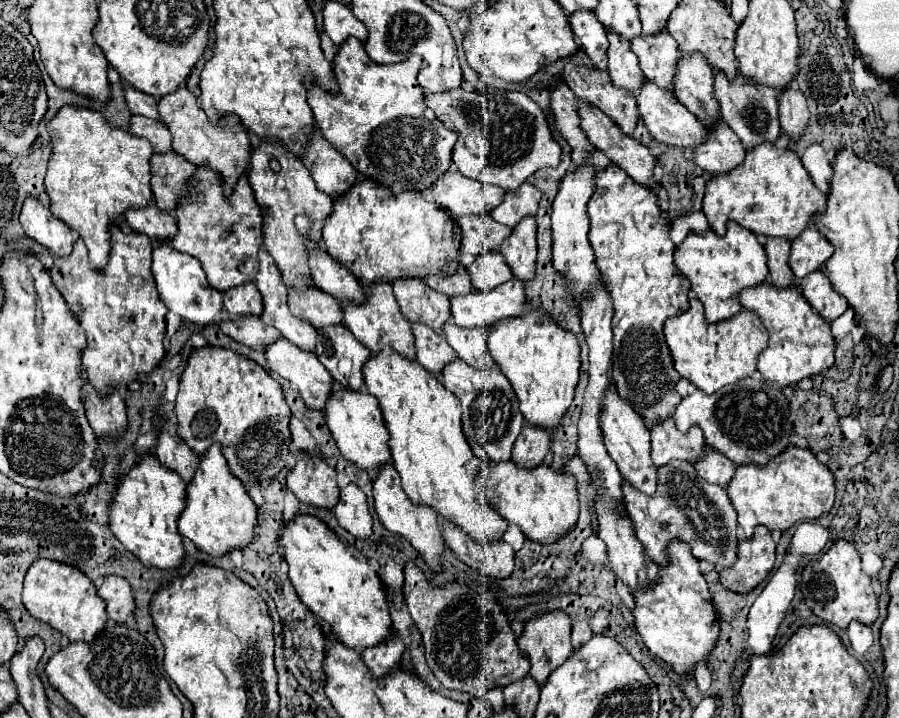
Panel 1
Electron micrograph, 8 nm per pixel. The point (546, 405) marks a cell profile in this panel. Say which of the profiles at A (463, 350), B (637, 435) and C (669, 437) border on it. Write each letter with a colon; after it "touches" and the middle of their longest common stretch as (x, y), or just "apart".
A: touches (489, 350)
B: apart
C: apart

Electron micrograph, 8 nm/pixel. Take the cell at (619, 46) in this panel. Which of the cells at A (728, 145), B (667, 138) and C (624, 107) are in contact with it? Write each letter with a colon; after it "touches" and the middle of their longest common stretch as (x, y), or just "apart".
A: apart
B: touches (641, 88)
C: touches (617, 86)

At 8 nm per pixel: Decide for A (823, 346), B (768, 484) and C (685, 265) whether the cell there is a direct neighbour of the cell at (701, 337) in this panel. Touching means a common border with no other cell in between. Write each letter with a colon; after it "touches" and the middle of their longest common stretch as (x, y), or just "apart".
A: touches (765, 329)
B: apart
C: touches (704, 312)

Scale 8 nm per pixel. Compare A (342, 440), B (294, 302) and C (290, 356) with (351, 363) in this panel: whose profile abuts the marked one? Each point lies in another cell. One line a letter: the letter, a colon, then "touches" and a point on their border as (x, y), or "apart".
A: touches (347, 390)
B: touches (331, 325)
C: touches (325, 367)

